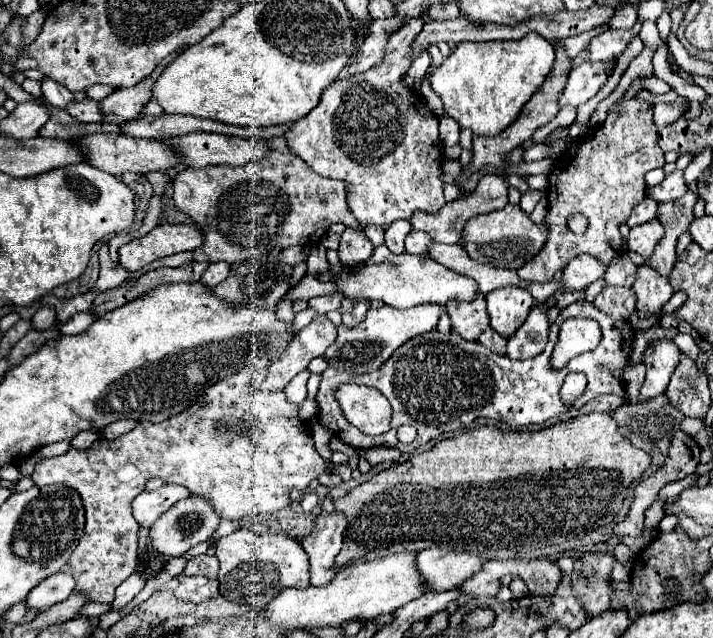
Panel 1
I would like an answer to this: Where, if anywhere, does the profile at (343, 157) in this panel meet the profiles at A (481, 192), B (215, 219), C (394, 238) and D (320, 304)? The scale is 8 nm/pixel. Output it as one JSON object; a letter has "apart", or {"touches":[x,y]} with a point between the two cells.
{"A":{"touches":[427,212]},"B":{"touches":[331,178]},"C":{"touches":[394,221]},"D":"apart"}

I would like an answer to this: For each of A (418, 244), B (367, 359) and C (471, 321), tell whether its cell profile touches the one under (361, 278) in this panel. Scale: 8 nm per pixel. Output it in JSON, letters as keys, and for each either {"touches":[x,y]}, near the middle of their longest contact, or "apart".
{"A":{"touches":[416,254]},"B":{"touches":[414,306]},"C":{"touches":[463,300]}}

